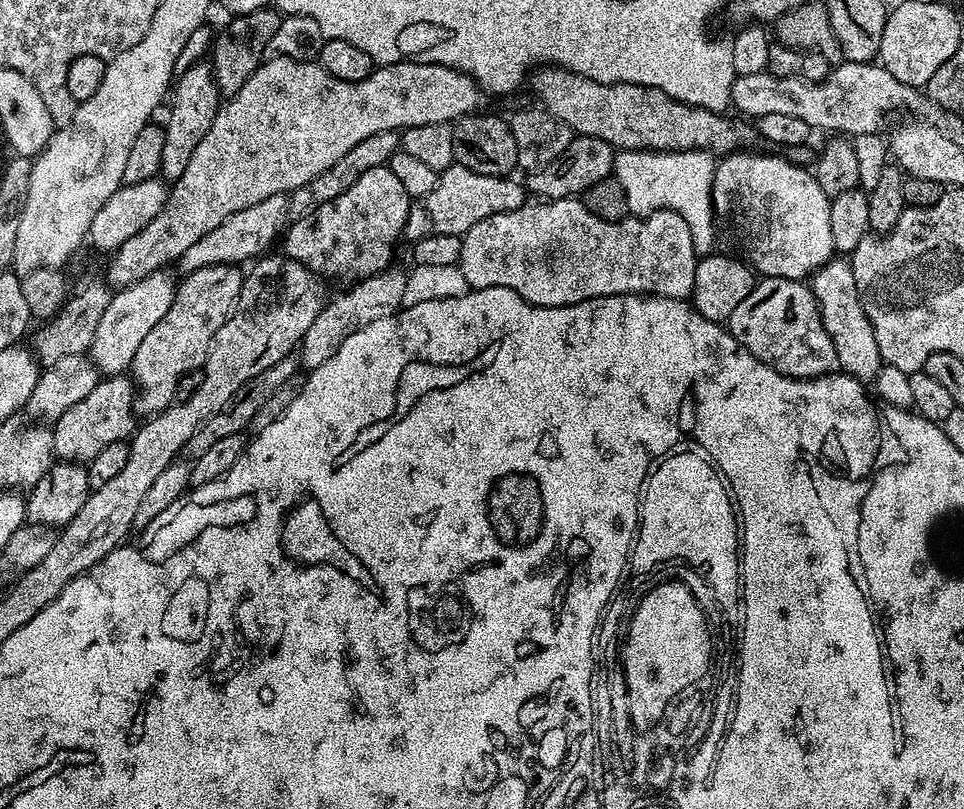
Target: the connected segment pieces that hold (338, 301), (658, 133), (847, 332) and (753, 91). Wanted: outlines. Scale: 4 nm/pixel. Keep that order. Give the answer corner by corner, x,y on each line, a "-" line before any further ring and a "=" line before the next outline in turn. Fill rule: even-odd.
393,266
384,272
374,274
365,280
355,281
345,292
340,292
336,297
329,299
325,303
324,309
310,322
310,330
306,330
304,337
300,339
298,345
298,360
301,365
305,364
305,369
311,370
317,368
326,358
338,350
338,346
350,334
362,330
362,326
370,326
370,322
378,322
378,318
392,316
400,311
402,294
406,290
407,271
=
540,66
531,73
530,84
544,111
549,112
558,122
566,122
573,134
602,138
617,150
625,152
711,152
717,158
729,156
731,152
743,152
757,147
758,133
744,118
731,120
731,115
696,108
680,100
670,98
662,90
637,84
603,84
585,76
577,76
569,68
=
844,258
826,261
818,271
812,273
810,287
816,304
820,307
822,326
826,326
826,334
830,334
836,347
839,371
855,376
861,382
874,381
881,370
882,361
878,342
874,339
874,330
870,326
870,320
866,318
866,312
862,310
851,263
=
879,63
835,65
825,80
803,80
793,76
776,76
772,72
742,74
736,77
732,87
733,109
737,108
744,118
766,114
787,114
802,118
813,130
820,128
824,134
843,134
855,138
862,134
874,134
888,120
891,112
909,108
912,114
920,114
926,100
917,89
906,86
894,78

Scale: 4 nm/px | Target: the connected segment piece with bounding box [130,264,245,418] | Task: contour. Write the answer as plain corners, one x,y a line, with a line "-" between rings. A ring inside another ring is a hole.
235,264
202,266
176,284
174,302
170,302
166,318
142,338
132,359
130,376
136,386
136,411
141,417
151,418
167,410
177,399
181,380
203,369
214,334
218,334
240,296
245,278
240,271

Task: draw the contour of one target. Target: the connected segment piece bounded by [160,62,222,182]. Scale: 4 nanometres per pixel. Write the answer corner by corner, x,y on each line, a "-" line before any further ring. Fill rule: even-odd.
201,62
190,66
186,74
182,74
174,84
170,92
170,104
172,109
168,112
168,124
163,125
166,134
166,146
162,146
162,166
160,176
165,181
174,182
186,174
186,165
190,163
191,156
198,142
206,138
206,130
214,122
222,103
222,97
216,79
212,73
212,65
208,62

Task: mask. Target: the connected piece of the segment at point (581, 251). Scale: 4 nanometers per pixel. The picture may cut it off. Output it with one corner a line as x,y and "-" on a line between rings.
569,198
566,200
550,200
547,202
526,202
518,210
510,210
509,212
503,212
502,214
494,214
490,218
482,218
482,222
478,222
478,226
470,226
470,230
464,233
462,237
462,254
460,255
460,269
462,274
466,274
466,282
469,289
474,288
489,288
490,286
502,286
506,290
514,290
514,294
518,294
522,298
526,298
526,302
530,302
534,306
570,306
571,304
577,304
583,300
589,300
590,298
602,298
603,296
634,296
637,294
643,294
646,296
665,296
666,298
674,298
675,300
688,300
694,290
694,274
696,270
696,261
698,259
698,253
694,246
694,238
690,238
690,226
686,226
686,218
682,218
682,214
677,212
671,212
665,208
661,212
651,212
649,216
644,218
625,218
622,220
603,220
598,218
594,214
590,214
590,210
586,210
586,206
576,198

